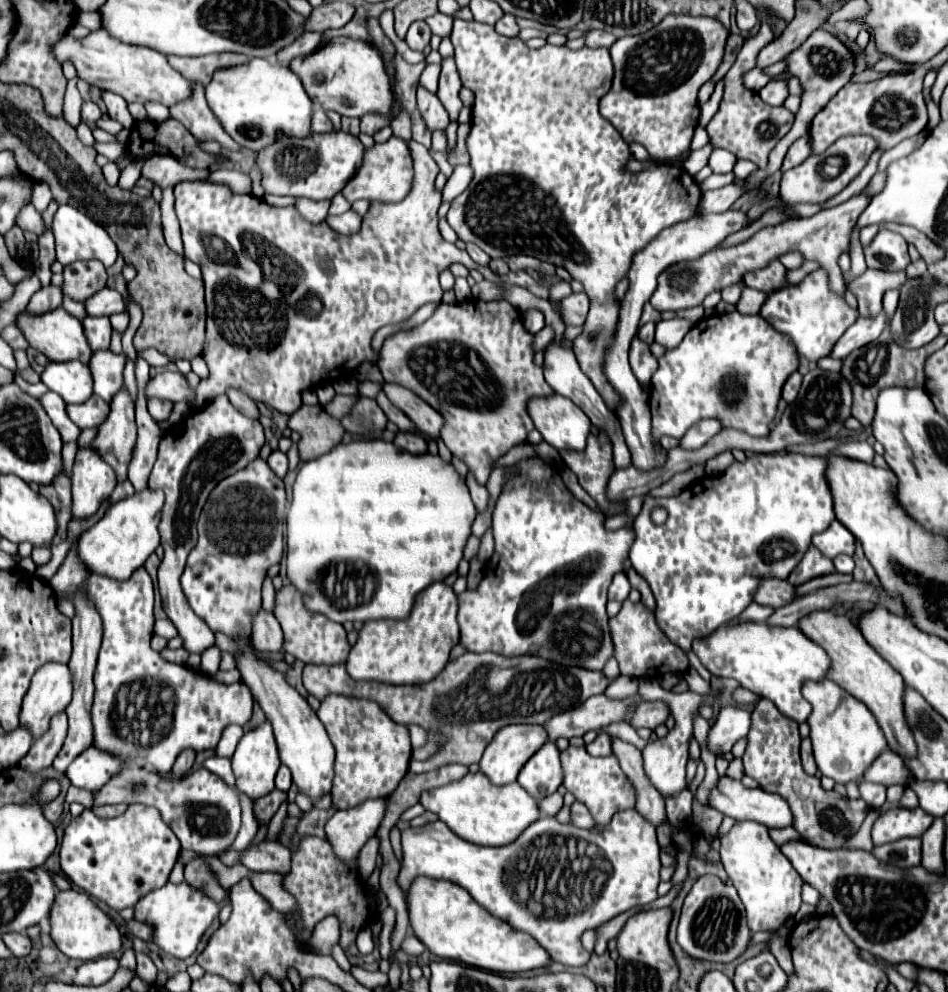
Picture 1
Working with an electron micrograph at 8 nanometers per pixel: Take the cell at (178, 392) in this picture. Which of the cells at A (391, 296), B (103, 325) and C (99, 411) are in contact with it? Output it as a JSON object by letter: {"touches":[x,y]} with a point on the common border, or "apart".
{"A":{"touches":[194,399]},"B":"apart","C":"apart"}

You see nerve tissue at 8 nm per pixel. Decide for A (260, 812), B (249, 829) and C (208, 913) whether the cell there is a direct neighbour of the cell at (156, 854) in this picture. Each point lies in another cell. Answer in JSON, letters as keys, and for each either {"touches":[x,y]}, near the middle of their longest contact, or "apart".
{"A":"apart","B":"apart","C":{"touches":[149,892]}}

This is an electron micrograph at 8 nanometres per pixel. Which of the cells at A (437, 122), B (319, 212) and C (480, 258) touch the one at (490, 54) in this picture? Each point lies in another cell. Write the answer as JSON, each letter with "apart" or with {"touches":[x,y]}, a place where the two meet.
{"A":"apart","B":"apart","C":{"touches":[480,247]}}

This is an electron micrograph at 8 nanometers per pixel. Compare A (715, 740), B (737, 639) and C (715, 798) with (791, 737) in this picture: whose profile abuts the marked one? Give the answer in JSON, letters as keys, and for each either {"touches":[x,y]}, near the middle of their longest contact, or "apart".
{"A":{"touches":[750,722]},"B":{"touches":[780,710]},"C":{"touches":[783,800]}}

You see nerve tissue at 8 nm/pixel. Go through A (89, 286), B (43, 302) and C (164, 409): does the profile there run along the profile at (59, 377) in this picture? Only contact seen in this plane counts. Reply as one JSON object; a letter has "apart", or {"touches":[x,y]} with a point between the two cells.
{"A":"apart","B":"apart","C":"apart"}

